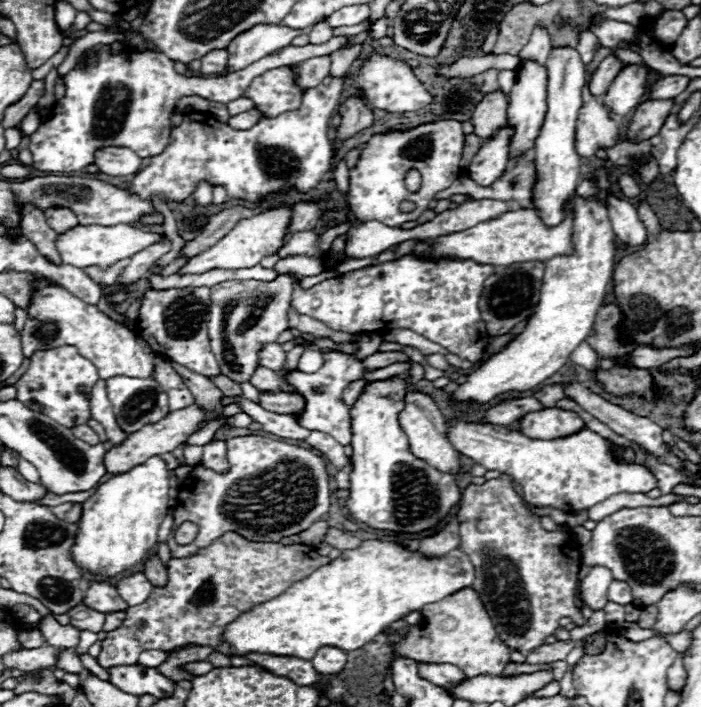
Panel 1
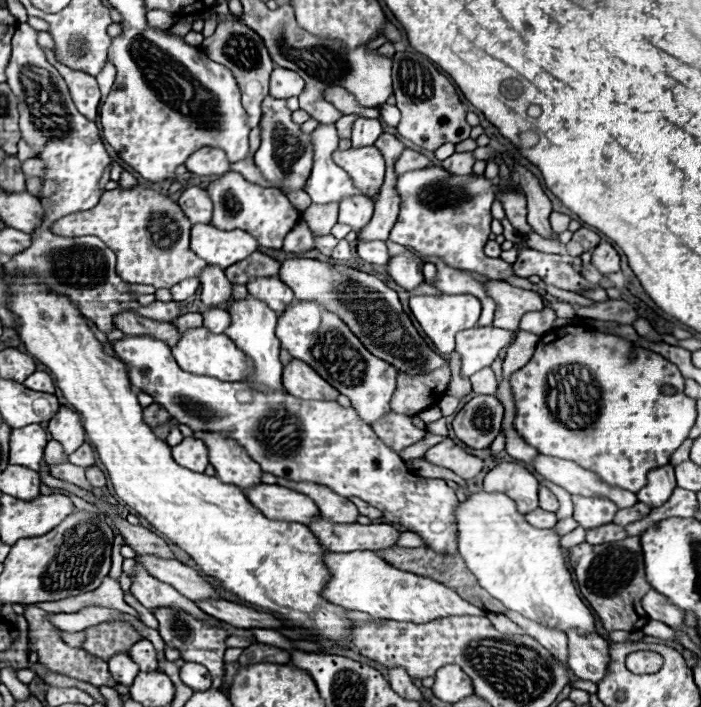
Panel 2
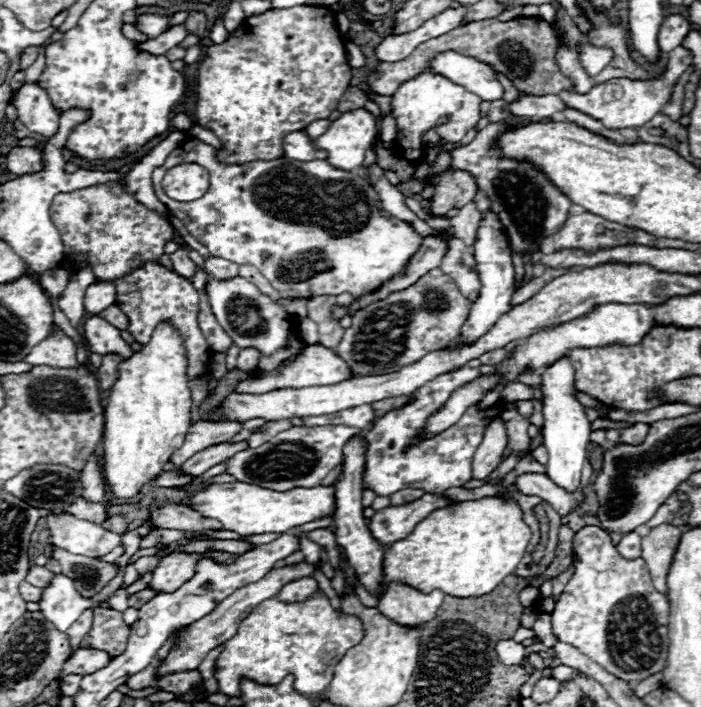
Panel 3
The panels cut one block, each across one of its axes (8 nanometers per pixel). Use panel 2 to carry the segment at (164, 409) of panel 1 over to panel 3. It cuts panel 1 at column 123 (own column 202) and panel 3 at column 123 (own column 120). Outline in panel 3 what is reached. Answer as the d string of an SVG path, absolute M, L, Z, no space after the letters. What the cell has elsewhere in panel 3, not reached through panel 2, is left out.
M90 316L88 320L84 320L82 336L88 352L92 354L118 354L124 360L134 354L130 344L120 336L120 330L100 316Z

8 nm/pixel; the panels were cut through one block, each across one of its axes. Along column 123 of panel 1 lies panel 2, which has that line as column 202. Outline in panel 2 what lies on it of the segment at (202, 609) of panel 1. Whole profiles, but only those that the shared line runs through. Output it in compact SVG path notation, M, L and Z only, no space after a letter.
M154 610L158 622L160 622L160 636L168 646L174 646L180 650L180 656L190 662L198 662L208 668L212 678L222 678L224 680L224 652L226 644L224 640L228 634L224 630L216 630L210 626L204 626L204 622L196 622L196 618L190 618L190 614L184 614L180 610Z

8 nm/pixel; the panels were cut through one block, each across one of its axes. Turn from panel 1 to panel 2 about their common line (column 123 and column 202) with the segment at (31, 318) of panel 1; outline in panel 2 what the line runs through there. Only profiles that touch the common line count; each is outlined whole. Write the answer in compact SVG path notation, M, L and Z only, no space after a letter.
M204 326L180 332L180 340L172 348L172 354L182 370L198 374L198 376L212 376L222 382L240 382L252 370L252 362L248 362L244 352L240 352L226 334L212 334Z

